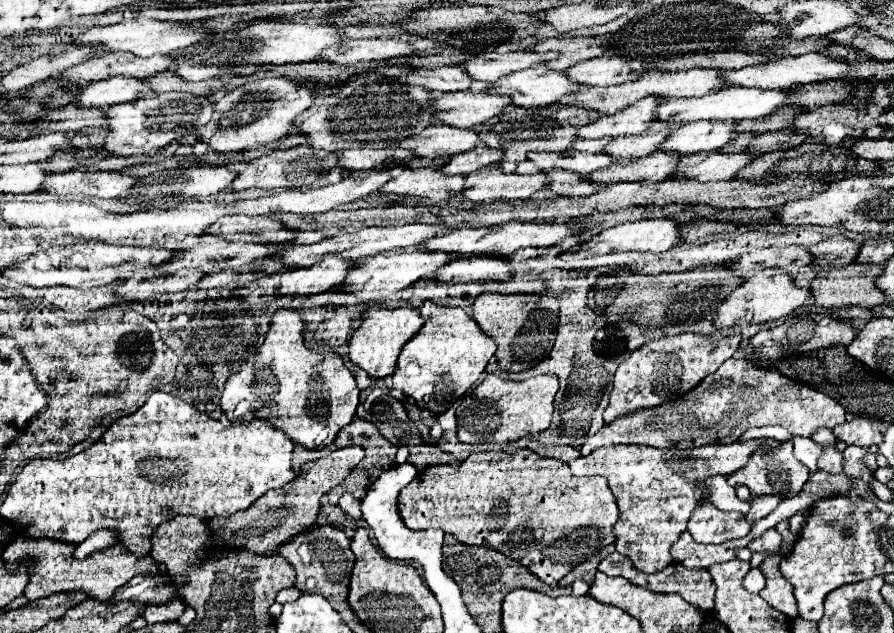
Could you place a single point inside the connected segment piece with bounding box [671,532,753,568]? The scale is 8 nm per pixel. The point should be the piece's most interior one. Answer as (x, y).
(685, 551)

